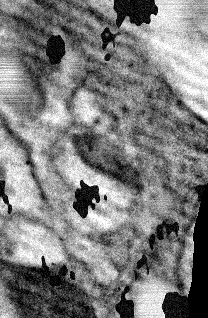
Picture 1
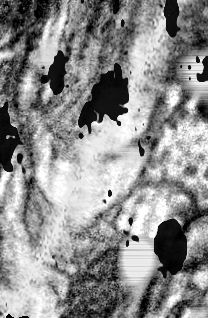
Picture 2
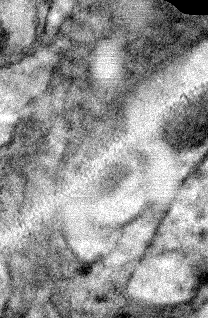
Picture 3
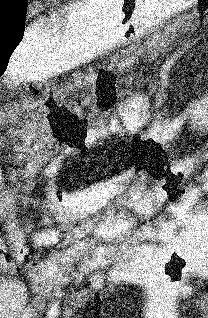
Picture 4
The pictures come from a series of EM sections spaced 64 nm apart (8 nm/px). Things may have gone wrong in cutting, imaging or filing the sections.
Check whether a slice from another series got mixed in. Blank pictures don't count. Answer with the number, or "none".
none

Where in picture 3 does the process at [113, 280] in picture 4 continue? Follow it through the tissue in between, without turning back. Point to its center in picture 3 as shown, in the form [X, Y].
[169, 280]

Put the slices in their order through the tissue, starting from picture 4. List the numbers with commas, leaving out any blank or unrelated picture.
4, 1, 3, 2

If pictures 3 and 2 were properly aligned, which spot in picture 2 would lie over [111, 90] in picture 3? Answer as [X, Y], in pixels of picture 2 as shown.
[108, 28]

